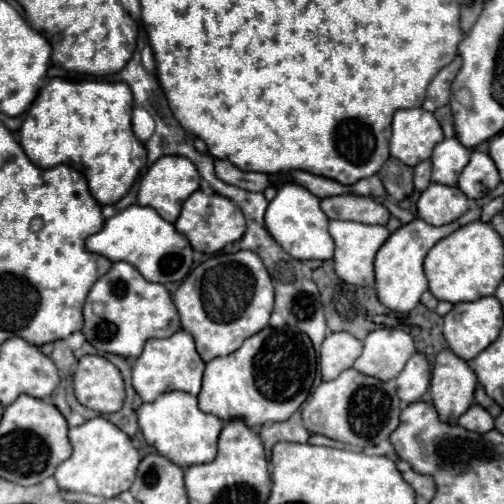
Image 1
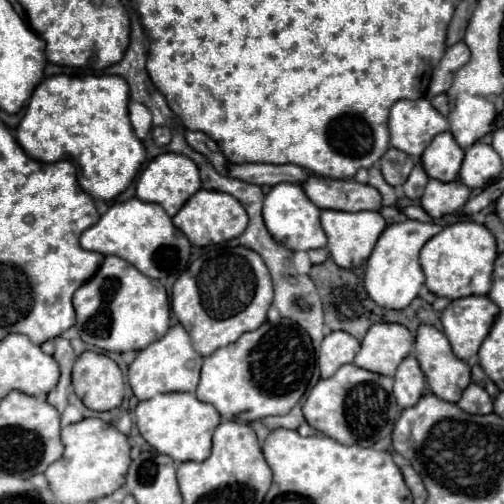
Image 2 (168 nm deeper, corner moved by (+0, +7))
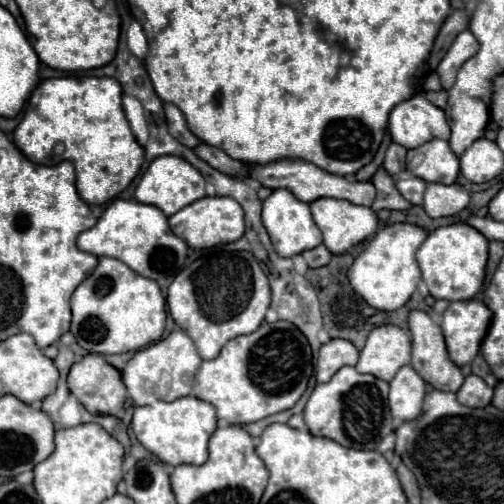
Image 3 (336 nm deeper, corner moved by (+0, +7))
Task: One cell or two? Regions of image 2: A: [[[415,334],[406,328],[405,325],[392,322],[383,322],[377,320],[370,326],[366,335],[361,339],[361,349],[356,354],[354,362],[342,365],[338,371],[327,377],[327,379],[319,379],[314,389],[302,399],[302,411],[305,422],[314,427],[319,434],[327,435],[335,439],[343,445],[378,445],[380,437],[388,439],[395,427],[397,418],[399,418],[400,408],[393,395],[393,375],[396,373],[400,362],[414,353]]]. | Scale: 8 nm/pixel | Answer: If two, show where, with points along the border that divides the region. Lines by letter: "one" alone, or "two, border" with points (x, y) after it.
A: two, border (353, 363), (368, 370), (392, 377)

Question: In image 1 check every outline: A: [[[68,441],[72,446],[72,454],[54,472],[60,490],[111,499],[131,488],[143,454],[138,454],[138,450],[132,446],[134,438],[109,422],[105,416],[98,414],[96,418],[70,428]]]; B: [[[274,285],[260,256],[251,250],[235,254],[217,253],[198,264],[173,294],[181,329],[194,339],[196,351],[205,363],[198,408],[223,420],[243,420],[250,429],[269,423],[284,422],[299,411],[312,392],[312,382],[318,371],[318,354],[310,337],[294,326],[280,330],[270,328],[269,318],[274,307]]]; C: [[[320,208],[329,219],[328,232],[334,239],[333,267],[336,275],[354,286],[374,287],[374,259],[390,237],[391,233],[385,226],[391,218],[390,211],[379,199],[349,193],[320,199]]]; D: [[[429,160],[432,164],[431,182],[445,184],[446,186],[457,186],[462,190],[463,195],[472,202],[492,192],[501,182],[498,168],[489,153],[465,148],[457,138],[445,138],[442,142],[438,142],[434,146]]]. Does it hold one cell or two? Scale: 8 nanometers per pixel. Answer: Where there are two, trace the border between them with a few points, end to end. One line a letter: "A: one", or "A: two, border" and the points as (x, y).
A: one
B: two, border (268, 325), (250, 335), (234, 351), (226, 355), (213, 357), (205, 363)
C: two, border (329, 221), (331, 219), (343, 219), (370, 224), (380, 223), (384, 226)
D: two, border (472, 150), (466, 165), (457, 177), (457, 185)

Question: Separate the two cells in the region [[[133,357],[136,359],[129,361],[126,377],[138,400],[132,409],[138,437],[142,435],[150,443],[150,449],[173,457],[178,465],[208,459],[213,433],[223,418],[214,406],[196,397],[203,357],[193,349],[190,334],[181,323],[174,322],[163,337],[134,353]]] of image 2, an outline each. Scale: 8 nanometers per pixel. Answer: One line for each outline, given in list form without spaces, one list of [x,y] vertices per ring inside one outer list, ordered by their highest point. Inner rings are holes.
[[[172,323],[171,328],[169,328],[169,331],[165,333],[163,337],[160,337],[157,341],[153,341],[151,345],[146,346],[145,349],[134,353],[133,357],[136,357],[136,359],[129,361],[126,377],[138,401],[145,401],[160,393],[196,392],[196,388],[198,388],[199,385],[203,357],[193,349],[190,334],[186,332],[186,329],[184,329],[181,323]]]
[[[170,392],[156,394],[145,401],[138,401],[132,409],[138,437],[142,435],[150,445],[150,449],[173,457],[176,464],[185,461],[201,462],[211,455],[213,433],[223,421],[220,413],[210,405],[196,397],[195,392]]]

